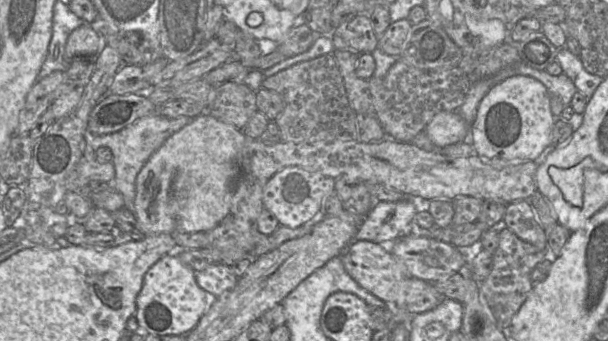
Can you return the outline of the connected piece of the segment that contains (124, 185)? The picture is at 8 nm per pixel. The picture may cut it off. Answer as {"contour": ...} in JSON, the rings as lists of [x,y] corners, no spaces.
{"contour":[[[159,114],[144,116],[119,132],[93,137],[92,149],[106,147],[112,152],[115,170],[113,189],[122,195],[125,204],[132,202],[136,196],[136,179],[145,163],[167,138],[182,129],[190,120],[188,117],[168,118]]]}

